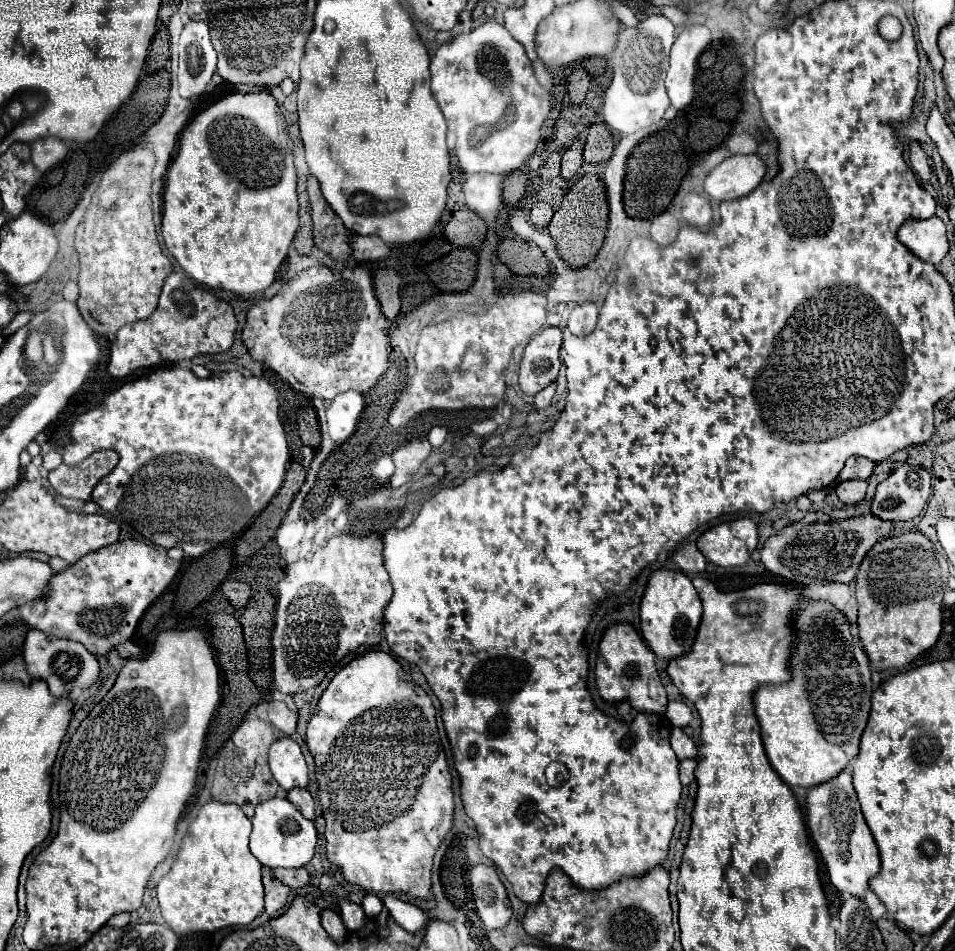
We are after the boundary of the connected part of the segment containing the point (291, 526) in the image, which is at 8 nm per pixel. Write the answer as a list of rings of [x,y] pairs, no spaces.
[[[303,521],[283,523],[275,533],[275,541],[277,541],[279,549],[293,549],[303,541],[303,535],[305,535],[305,523]]]

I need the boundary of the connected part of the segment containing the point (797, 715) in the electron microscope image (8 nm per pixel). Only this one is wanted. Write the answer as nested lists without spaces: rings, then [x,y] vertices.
[[[805,599],[795,619],[795,631],[799,633],[793,659],[791,681],[783,685],[763,685],[755,693],[755,713],[761,725],[763,743],[771,767],[789,787],[811,789],[823,781],[837,777],[859,753],[859,739],[871,711],[871,669],[865,651],[851,637],[839,609],[825,601]]]

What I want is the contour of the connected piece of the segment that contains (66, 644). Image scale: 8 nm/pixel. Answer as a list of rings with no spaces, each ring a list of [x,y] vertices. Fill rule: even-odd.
[[[31,629],[25,639],[25,667],[33,675],[33,679],[43,679],[49,685],[49,691],[57,697],[65,693],[83,691],[99,677],[99,663],[93,653],[89,653],[83,645],[69,639],[47,637],[43,631]],[[65,653],[65,655],[59,655]]]

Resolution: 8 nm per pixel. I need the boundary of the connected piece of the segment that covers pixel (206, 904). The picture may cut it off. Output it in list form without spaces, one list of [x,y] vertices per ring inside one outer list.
[[[209,801],[201,807],[197,819],[189,827],[193,839],[183,839],[179,855],[171,871],[157,883],[157,899],[161,915],[167,925],[177,935],[197,933],[197,931],[217,931],[237,925],[247,926],[263,911],[263,883],[261,883],[261,863],[255,861],[249,849],[251,820],[237,805],[227,805],[219,801]]]

